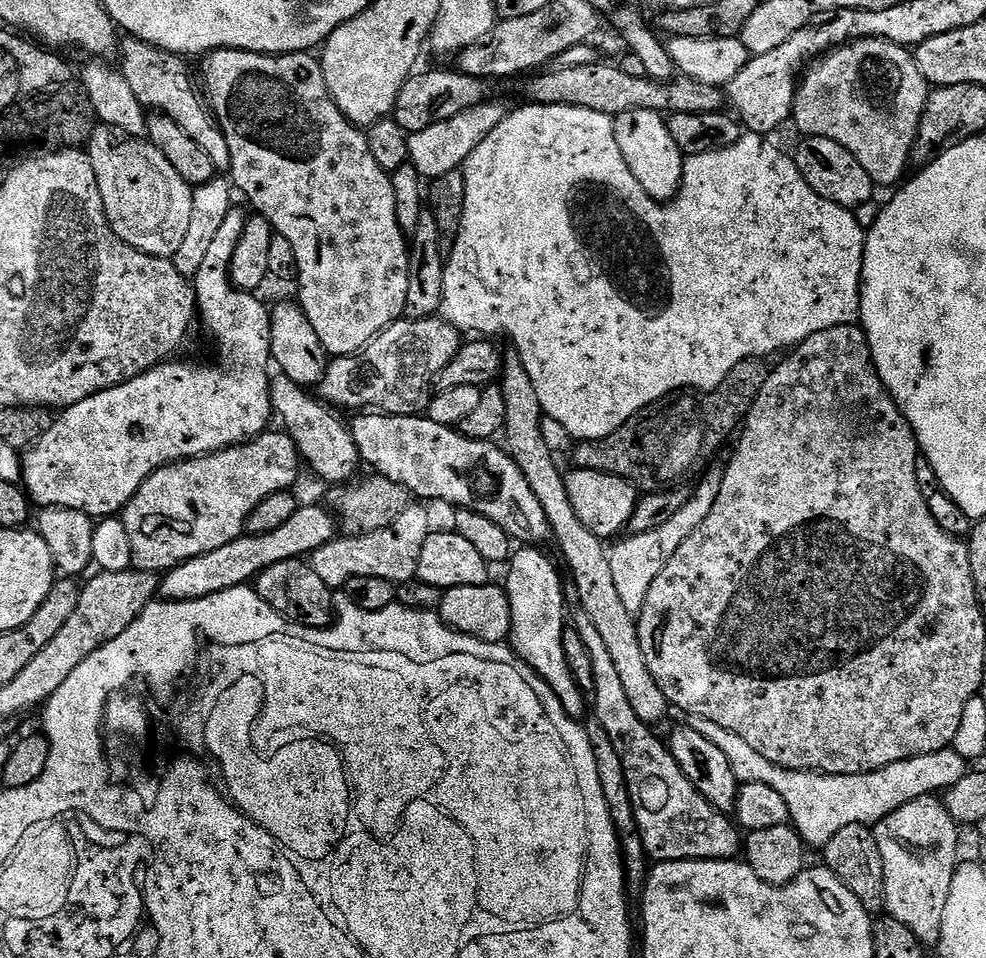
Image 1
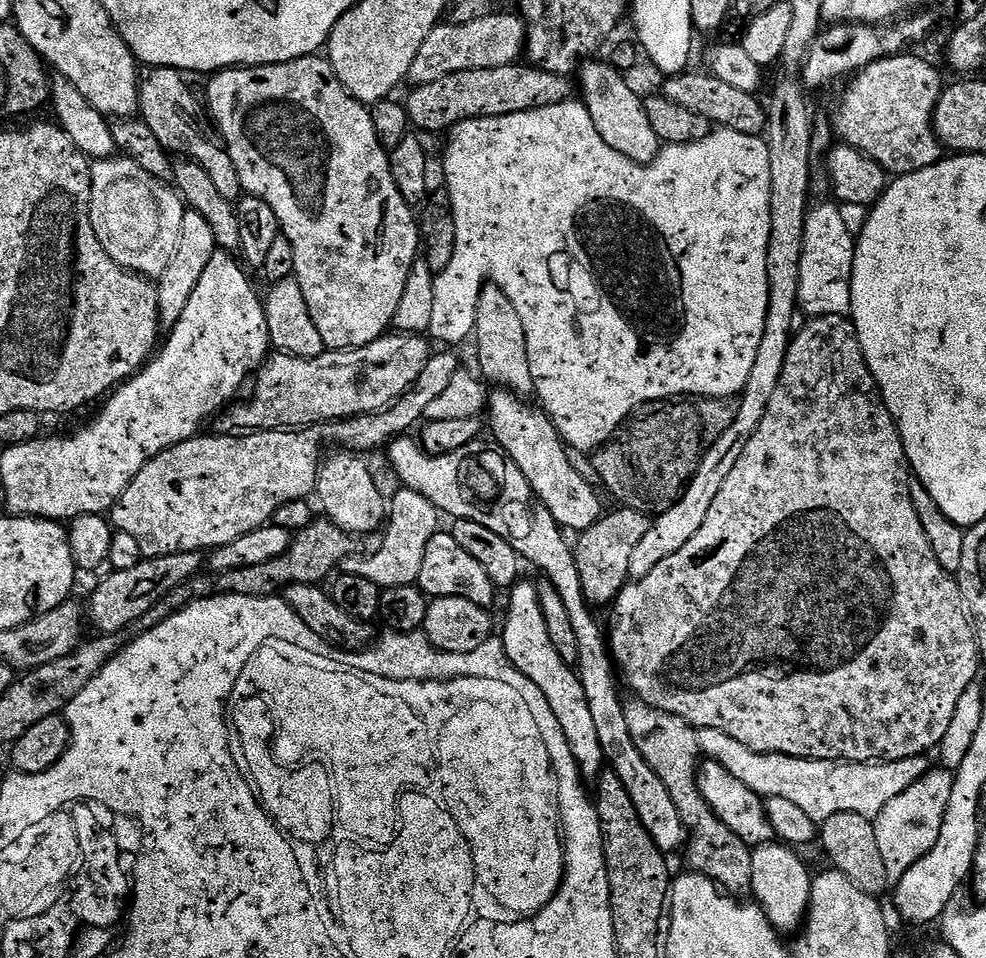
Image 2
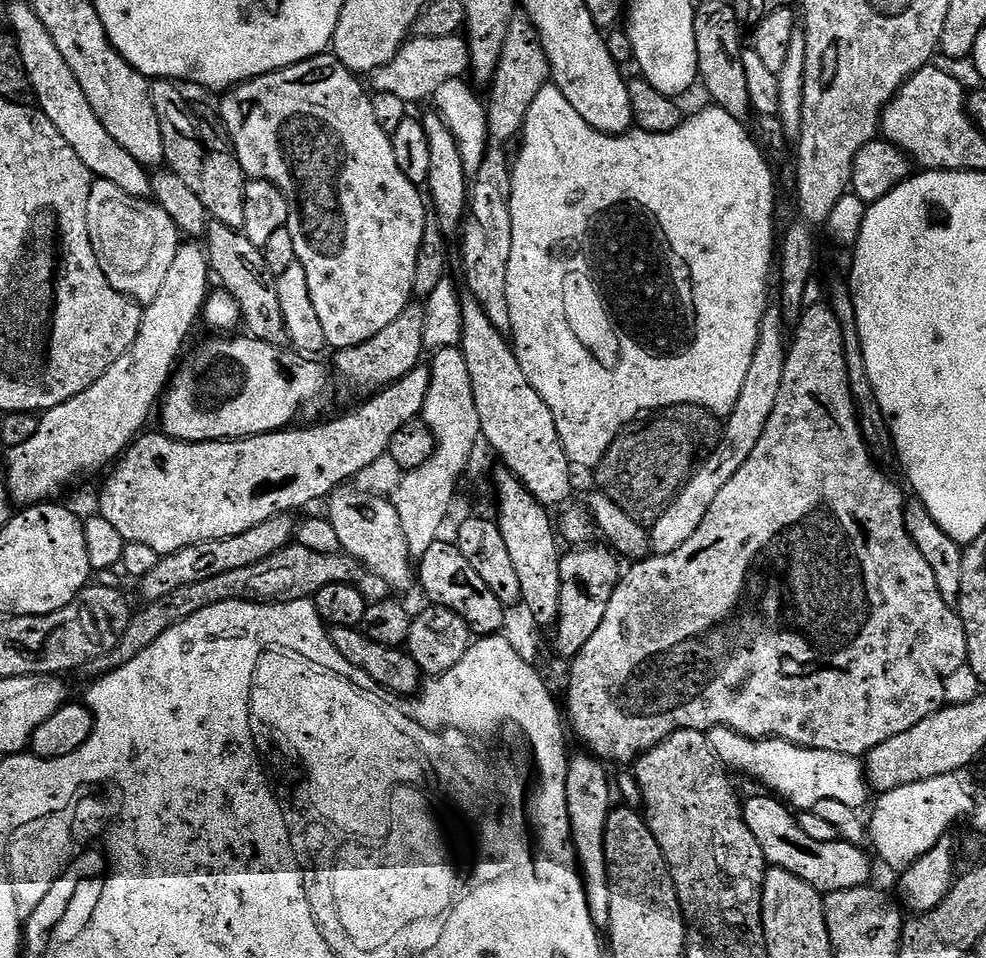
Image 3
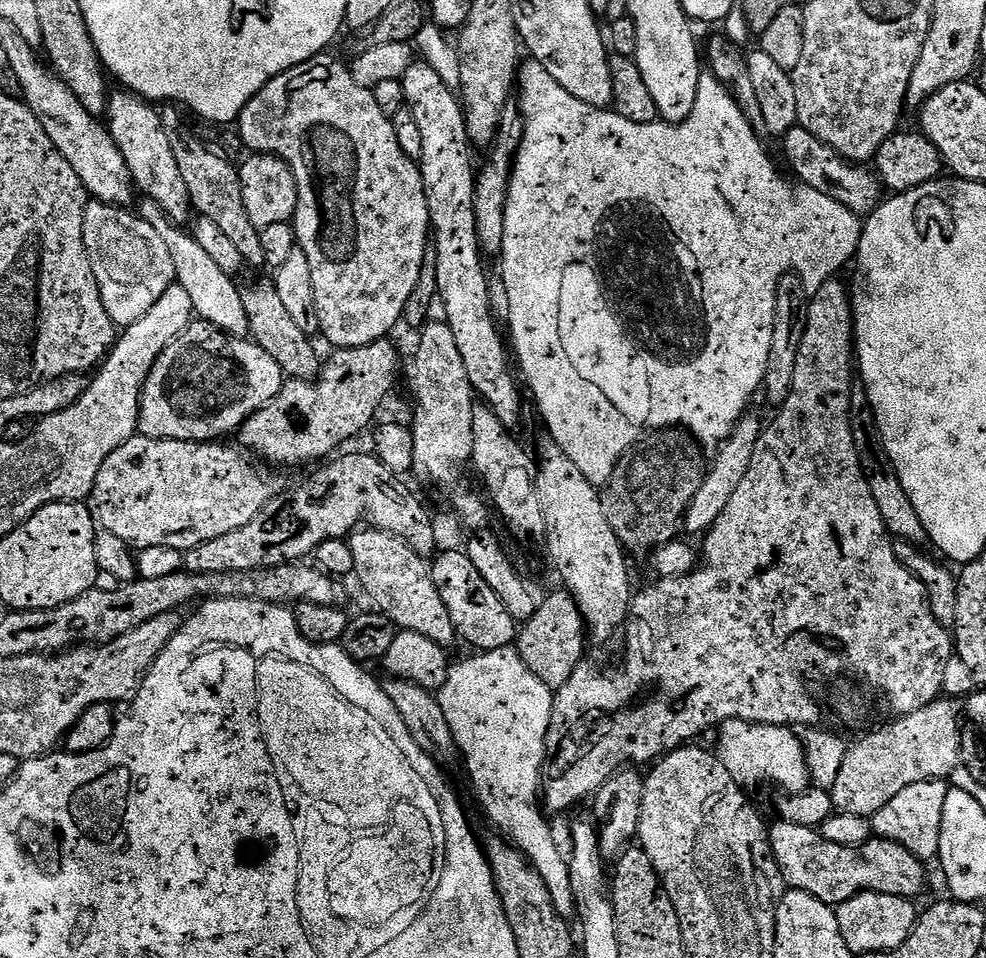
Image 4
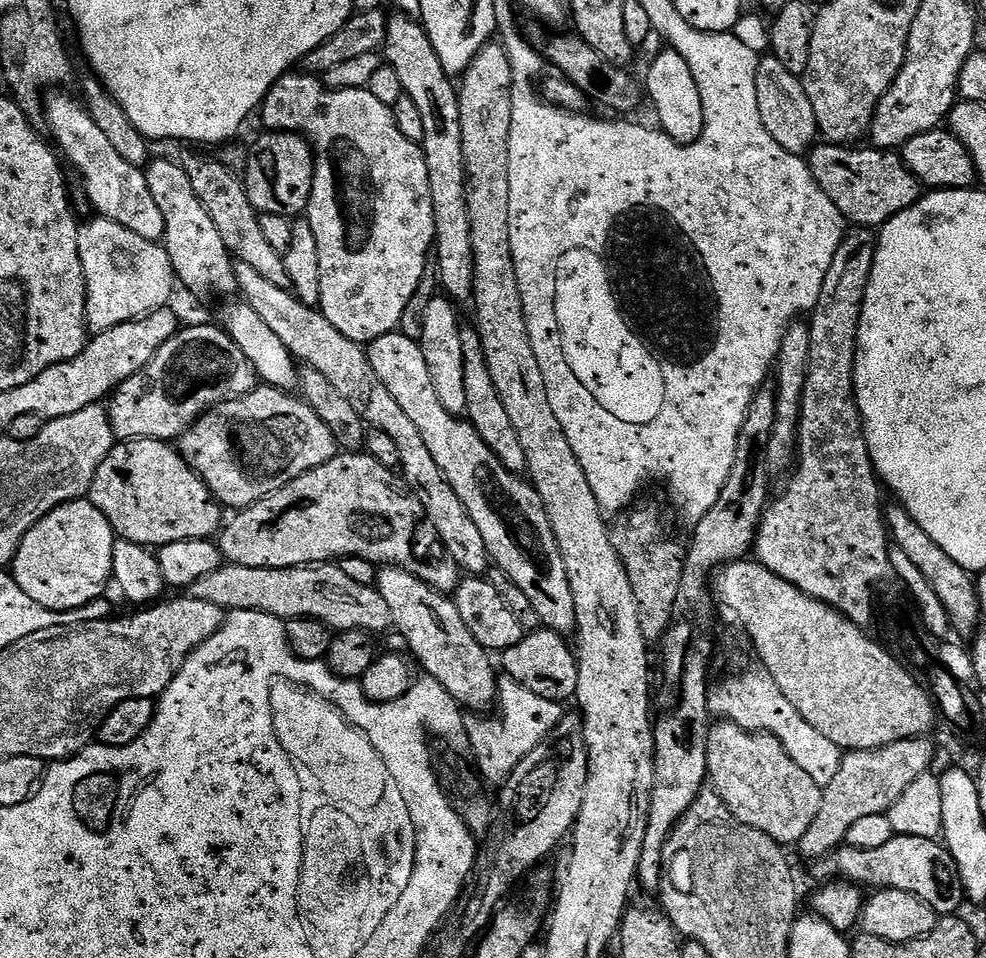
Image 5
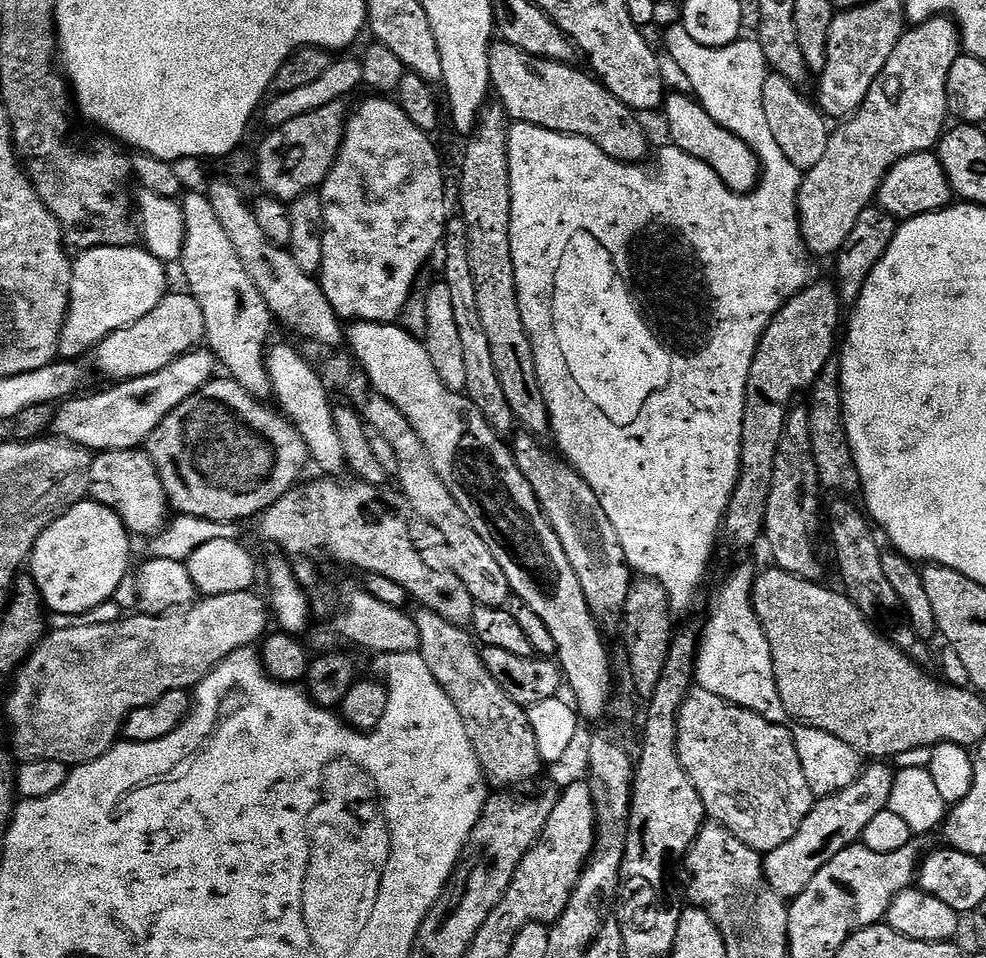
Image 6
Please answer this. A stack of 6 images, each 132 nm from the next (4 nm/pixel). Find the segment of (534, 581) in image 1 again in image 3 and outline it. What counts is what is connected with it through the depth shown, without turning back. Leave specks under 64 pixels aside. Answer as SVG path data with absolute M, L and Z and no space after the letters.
M591 754L573 755L566 770L566 810L570 810L570 830L572 845L576 847L576 863L584 878L586 902L590 908L592 921L600 930L607 929L610 914L610 886L606 866L606 818L614 807L614 788L608 785L605 761Z

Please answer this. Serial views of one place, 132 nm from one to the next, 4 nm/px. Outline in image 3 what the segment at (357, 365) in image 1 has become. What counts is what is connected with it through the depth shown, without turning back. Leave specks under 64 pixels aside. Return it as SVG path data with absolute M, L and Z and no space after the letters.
M247 334L235 336L212 338L216 340L198 345L192 353L189 351L183 357L158 408L160 424L164 427L161 428L163 435L171 440L201 444L211 440L245 440L248 436L278 432L287 429L295 421L292 419L299 414L300 408L314 403L327 390L328 372L319 364L319 359L301 356L299 352L279 344L254 340Z

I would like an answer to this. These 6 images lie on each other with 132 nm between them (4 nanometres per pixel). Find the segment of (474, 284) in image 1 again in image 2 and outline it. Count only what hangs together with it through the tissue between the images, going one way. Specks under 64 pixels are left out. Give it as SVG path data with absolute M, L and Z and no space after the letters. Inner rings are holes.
M575 99L562 102L558 106L546 106L538 110L526 110L522 114L506 114L498 118L482 118L480 120L469 120L463 125L464 141L459 144L458 141L452 140L448 144L448 153L444 156L444 184L443 187L450 194L450 202L454 210L454 226L457 235L460 235L460 243L456 245L456 256L450 258L450 266L446 270L436 273L434 282L434 311L430 318L430 326L427 335L433 341L441 340L441 345L452 346L456 340L456 323L460 320L460 280L480 280L479 282L491 281L497 284L514 302L514 310L522 314L522 326L526 330L526 350L530 354L530 374L534 374L534 386L536 387L534 396L538 401L539 407L544 409L558 434L564 439L568 448L577 448L583 452L592 454L597 448L600 448L608 441L620 425L629 419L647 400L656 400L652 402L663 402L673 398L691 398L694 396L735 396L739 397L746 386L746 378L750 378L750 369L754 366L754 357L758 355L758 346L762 342L762 330L766 328L766 310L770 302L770 290L768 289L768 274L766 272L766 252L770 246L770 154L768 145L759 136L750 134L738 134L738 130L729 128L716 128L702 142L690 142L689 144L666 144L661 147L660 153L650 164L639 164L622 154L618 150L610 150L606 142L602 142L602 134L594 130L594 122L590 114L585 110L583 103ZM820 204L817 208L815 205L808 213L808 236L804 239L800 271L799 307L820 308L816 310L822 316L848 316L852 311L852 267L857 237L847 218L839 212L841 209L832 204Z

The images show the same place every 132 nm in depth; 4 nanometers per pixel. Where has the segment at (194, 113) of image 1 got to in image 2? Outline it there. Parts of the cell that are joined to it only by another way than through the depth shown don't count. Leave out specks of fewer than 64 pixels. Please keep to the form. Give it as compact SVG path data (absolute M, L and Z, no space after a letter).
M145 67L140 74L140 110L139 119L144 121L150 130L154 130L154 138L162 142L162 146L170 153L180 158L187 158L198 162L206 174L210 174L214 186L222 193L222 198L236 202L241 199L242 189L238 170L234 170L234 162L230 158L227 148L223 143L211 140L206 133L200 129L196 120L188 117L184 108L192 108L196 104L196 96L192 88L187 84L185 73L177 68L153 68Z

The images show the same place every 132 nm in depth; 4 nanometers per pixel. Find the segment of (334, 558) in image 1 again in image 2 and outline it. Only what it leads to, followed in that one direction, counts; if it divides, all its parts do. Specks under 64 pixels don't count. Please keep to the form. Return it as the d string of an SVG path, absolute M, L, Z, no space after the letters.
M406 487L399 489L400 493L390 500L390 519L383 533L382 550L371 553L363 558L349 558L344 561L344 572L358 574L362 578L370 578L381 590L394 586L416 584L422 570L422 557L426 554L426 546L430 538L441 527L441 513L422 494Z

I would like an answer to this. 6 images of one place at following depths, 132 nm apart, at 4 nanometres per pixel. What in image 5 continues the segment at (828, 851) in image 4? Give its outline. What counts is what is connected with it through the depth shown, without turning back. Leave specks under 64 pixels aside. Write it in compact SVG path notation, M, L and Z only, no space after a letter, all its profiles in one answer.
M894 834L890 842L877 846L874 850L858 850L841 846L830 855L815 861L811 868L818 878L817 881L820 882L831 882L839 878L868 890L893 888L902 890L906 894L914 894L922 898L922 902L926 902L926 906L930 906L941 917L959 913L961 911L959 908L965 907L966 904L958 866L939 839Z

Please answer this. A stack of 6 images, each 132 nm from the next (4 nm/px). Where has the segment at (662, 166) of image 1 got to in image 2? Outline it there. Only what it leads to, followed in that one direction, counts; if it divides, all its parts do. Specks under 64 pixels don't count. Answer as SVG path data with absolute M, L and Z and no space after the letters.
M588 62L579 69L580 84L578 80L578 92L582 97L584 108L590 114L590 118L594 122L594 130L598 130L598 134L602 134L602 142L606 142L606 146L610 146L610 150L618 150L618 154L622 154L626 158L630 158L639 164L650 164L660 153L661 142L658 134L654 134L654 129L650 127L650 121L646 118L646 110L644 109L644 100L639 96L630 85L627 84L625 73L613 68L611 63L592 64L596 62Z

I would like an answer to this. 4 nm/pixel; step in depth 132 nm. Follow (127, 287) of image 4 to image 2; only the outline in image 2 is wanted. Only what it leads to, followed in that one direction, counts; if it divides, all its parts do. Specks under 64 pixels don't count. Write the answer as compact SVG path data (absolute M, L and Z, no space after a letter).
M117 154L92 164L92 197L88 207L90 222L94 226L94 234L98 234L98 242L102 242L102 250L106 250L106 254L110 254L110 258L128 272L149 278L158 278L164 273L178 250L185 211L186 205L175 187L154 178L154 174L146 174L138 162L129 160L127 156Z

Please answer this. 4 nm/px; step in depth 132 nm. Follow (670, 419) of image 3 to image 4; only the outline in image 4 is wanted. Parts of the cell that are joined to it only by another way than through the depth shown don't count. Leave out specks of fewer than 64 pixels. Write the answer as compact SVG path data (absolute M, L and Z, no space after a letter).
M677 426L675 428L662 428L653 431L651 435L641 439L639 444L635 445L635 447L629 450L629 452L620 459L618 466L614 470L614 474L610 474L608 483L603 485L602 491L600 492L600 501L602 502L602 510L606 514L606 522L610 522L610 530L614 530L614 534L620 539L620 544L625 550L629 553L645 552L645 554L651 554L655 552L656 549L661 548L663 544L668 544L681 535L682 521L686 514L686 510L690 506L690 502L694 502L694 494L698 494L698 486L702 486L702 482L704 481L704 474L706 471L706 460L704 464L704 455L706 455L706 452L700 441L697 440L691 432Z

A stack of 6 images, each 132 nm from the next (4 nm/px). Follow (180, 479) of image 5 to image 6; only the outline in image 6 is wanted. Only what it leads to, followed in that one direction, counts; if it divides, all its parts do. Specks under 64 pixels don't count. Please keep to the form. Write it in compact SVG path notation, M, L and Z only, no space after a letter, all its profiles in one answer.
M118 450L117 452L97 452L93 455L90 466L90 486L88 487L91 499L97 500L102 506L114 510L118 518L126 525L133 537L145 536L151 538L164 528L170 516L168 499L164 493L162 482L158 478L158 470L154 462L144 450Z

